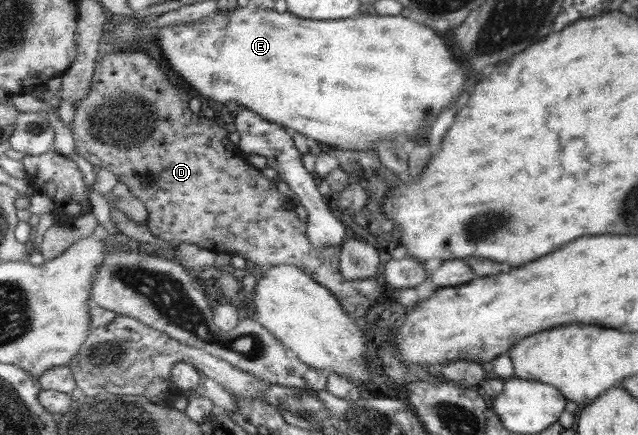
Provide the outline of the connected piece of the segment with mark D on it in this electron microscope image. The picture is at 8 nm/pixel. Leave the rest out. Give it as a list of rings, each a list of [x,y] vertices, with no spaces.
[[[108,51],[102,55],[97,63],[94,77],[92,80],[92,91],[90,95],[83,99],[75,108],[74,119],[72,122],[71,132],[73,133],[74,140],[74,152],[87,159],[89,163],[113,173],[118,180],[123,182],[131,191],[133,196],[142,200],[150,211],[150,217],[148,220],[148,227],[150,231],[159,238],[169,241],[175,246],[182,242],[196,244],[201,247],[207,247],[207,250],[215,251],[216,253],[228,253],[242,256],[247,260],[250,266],[254,266],[257,273],[265,272],[269,269],[275,268],[277,265],[293,265],[299,267],[301,270],[306,271],[317,282],[322,283],[323,286],[329,290],[333,290],[337,294],[338,299],[345,306],[346,313],[351,317],[357,318],[365,316],[365,312],[369,310],[370,306],[375,304],[377,296],[381,294],[381,286],[377,284],[377,280],[359,279],[351,280],[342,275],[341,262],[342,262],[342,247],[341,246],[328,246],[327,248],[315,248],[314,243],[310,241],[309,231],[307,230],[308,221],[303,222],[295,208],[297,205],[293,203],[293,200],[285,194],[281,194],[277,190],[277,186],[274,181],[269,180],[267,176],[263,176],[260,170],[255,167],[249,166],[244,152],[240,149],[240,146],[235,146],[229,138],[229,133],[232,130],[231,125],[227,125],[225,121],[221,121],[217,118],[205,118],[203,116],[193,112],[189,108],[189,100],[191,96],[187,92],[183,92],[180,88],[177,88],[177,84],[173,84],[167,76],[165,70],[161,70],[161,62],[150,58],[147,53],[142,52],[123,52],[119,53]]]

